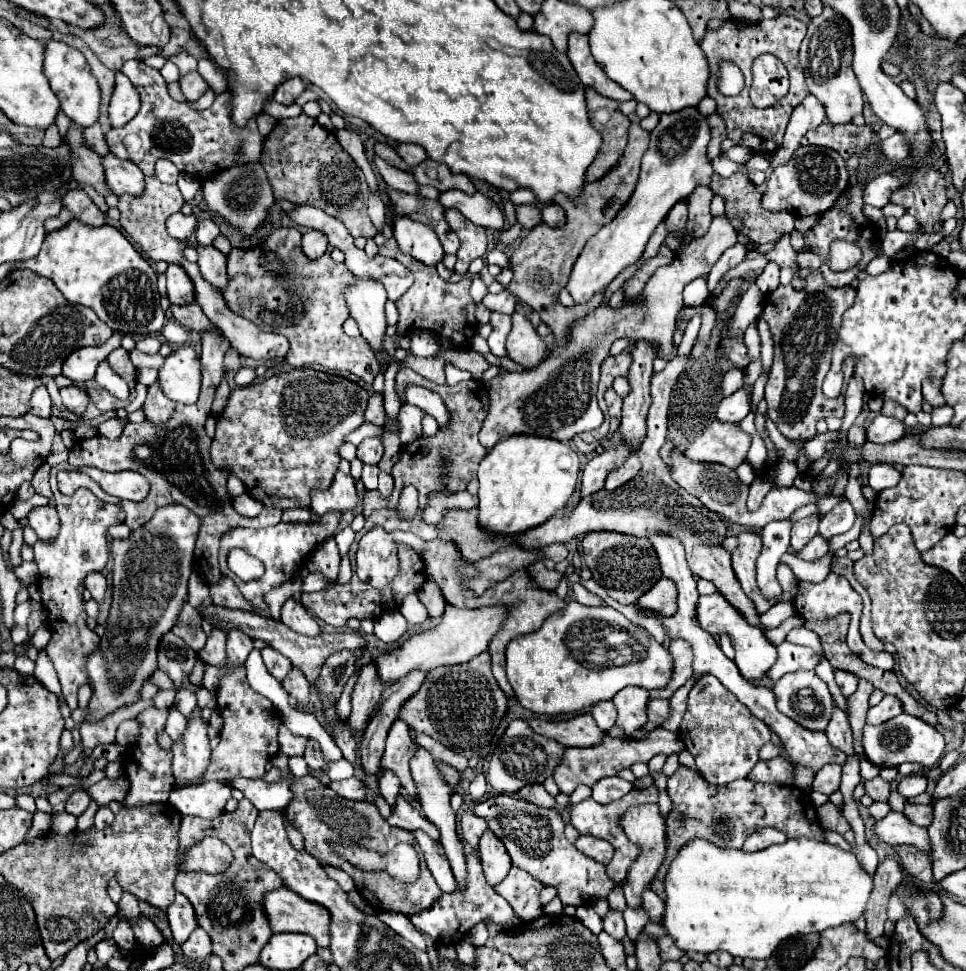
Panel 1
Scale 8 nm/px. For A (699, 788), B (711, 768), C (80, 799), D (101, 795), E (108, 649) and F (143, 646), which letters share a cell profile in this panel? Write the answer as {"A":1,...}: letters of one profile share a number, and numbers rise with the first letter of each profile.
{"A":1,"B":2,"C":3,"D":4,"E":5,"F":5}

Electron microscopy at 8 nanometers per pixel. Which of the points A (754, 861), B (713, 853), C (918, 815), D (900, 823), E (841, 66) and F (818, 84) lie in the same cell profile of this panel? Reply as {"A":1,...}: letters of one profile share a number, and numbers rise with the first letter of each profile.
{"A":1,"B":1,"C":2,"D":3,"E":4,"F":4}

